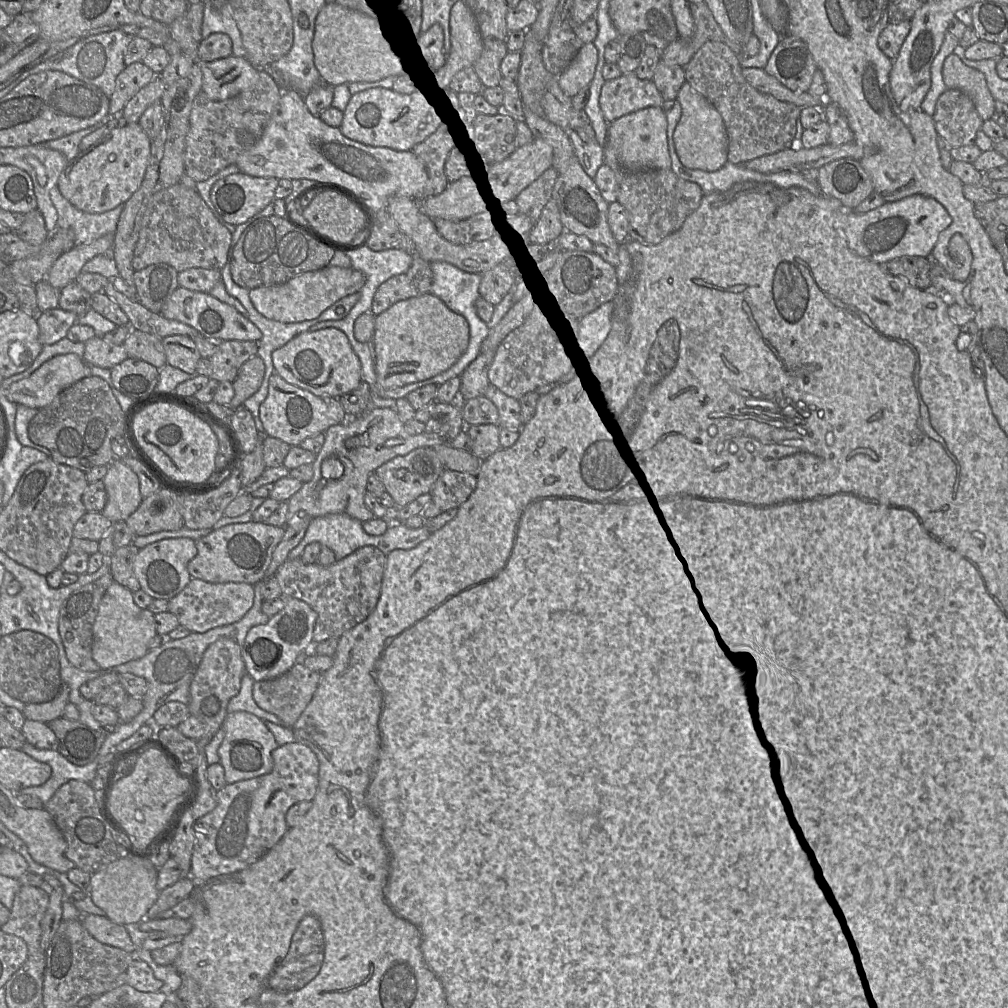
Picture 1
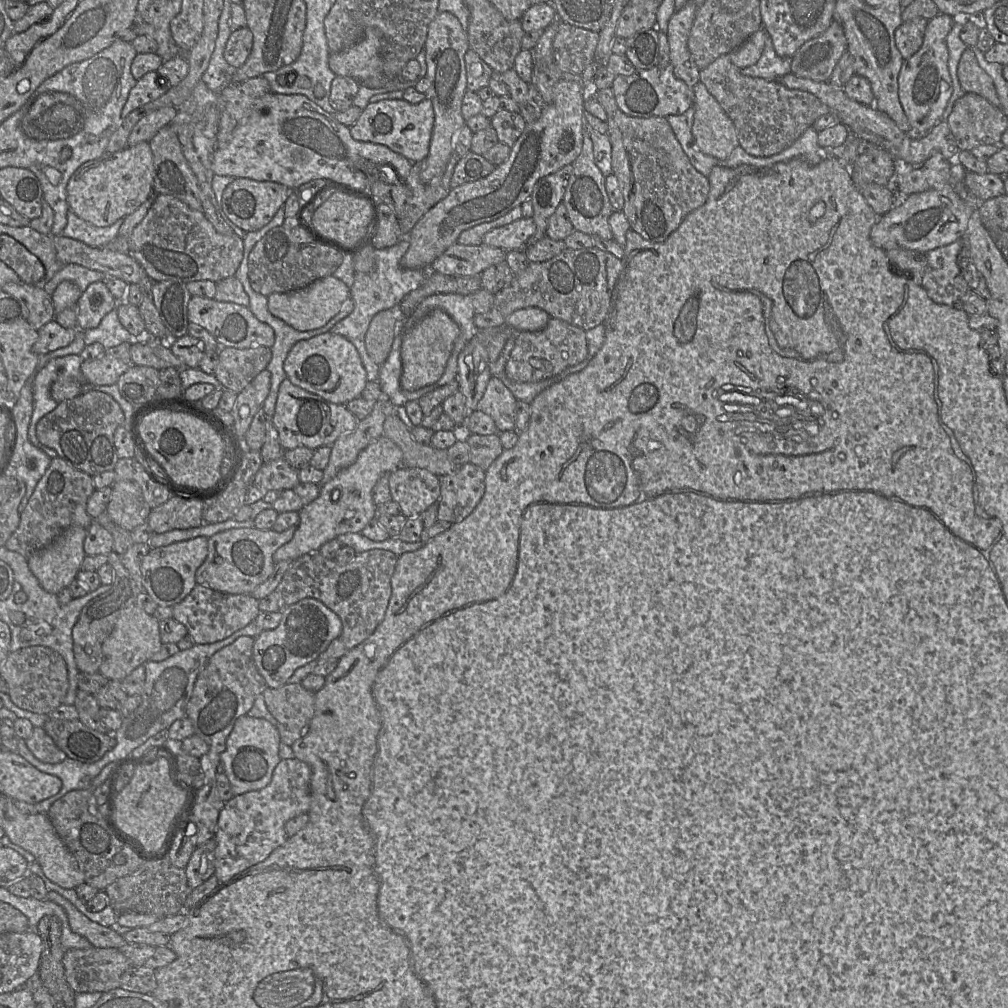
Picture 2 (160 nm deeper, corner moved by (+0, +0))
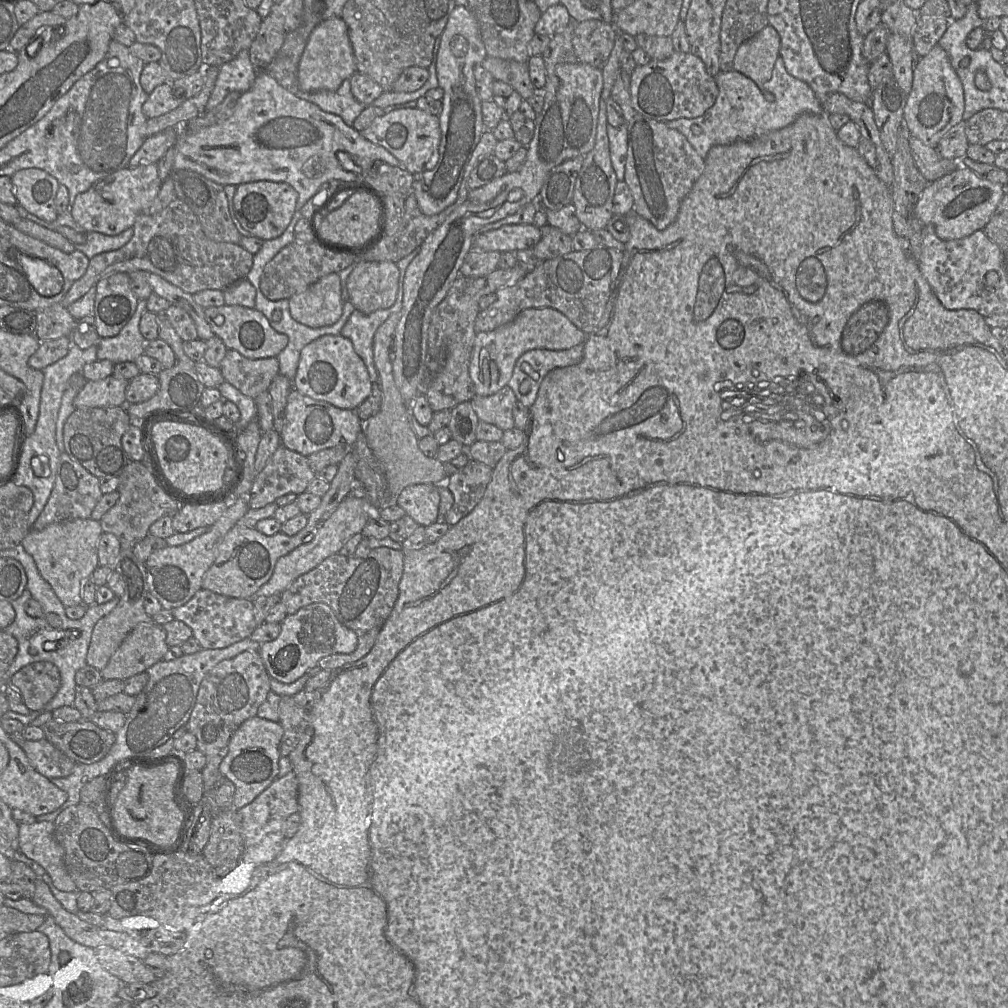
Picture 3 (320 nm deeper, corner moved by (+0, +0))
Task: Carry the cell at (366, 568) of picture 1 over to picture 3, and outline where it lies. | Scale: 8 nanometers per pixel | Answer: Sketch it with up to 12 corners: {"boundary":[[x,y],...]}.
{"boundary":[[404,552],[334,554],[280,595],[288,615],[323,603],[357,635],[334,671],[371,651],[397,601]]}

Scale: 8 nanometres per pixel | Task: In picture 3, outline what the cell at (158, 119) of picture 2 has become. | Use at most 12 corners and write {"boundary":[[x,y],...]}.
{"boundary":[[177,128],[148,136],[129,162],[158,163],[174,147]]}

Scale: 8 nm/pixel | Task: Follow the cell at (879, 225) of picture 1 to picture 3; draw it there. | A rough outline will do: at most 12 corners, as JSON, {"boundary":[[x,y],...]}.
{"boundary":[[960,164],[927,184],[917,217],[940,239],[985,228],[1006,186]]}

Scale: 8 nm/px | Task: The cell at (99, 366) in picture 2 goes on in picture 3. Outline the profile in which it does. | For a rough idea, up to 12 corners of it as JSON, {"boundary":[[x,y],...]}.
{"boundary":[[86,381],[75,408],[125,406],[129,381]]}

